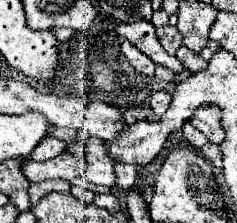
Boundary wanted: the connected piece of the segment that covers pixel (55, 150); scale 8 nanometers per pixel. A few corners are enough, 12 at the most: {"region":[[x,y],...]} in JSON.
{"region":[[45,137],[31,153],[35,161],[49,161],[67,145],[55,137]]}

